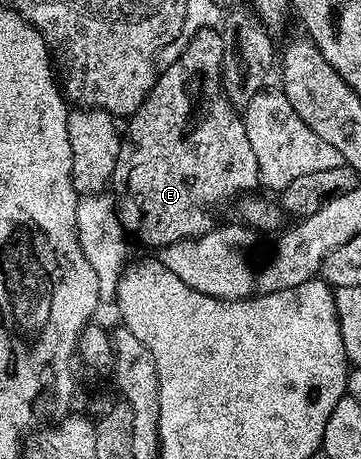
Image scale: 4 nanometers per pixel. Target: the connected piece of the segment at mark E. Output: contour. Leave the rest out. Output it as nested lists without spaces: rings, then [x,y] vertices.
[[[205,30],[197,32],[192,37],[190,44],[179,59],[173,61],[164,67],[161,74],[157,76],[155,85],[147,95],[146,100],[141,103],[134,112],[129,116],[128,123],[130,128],[125,128],[124,138],[122,139],[122,148],[118,151],[118,160],[114,166],[114,177],[112,180],[112,195],[116,200],[119,221],[126,233],[135,235],[140,242],[146,247],[155,247],[161,249],[172,245],[176,241],[184,241],[185,239],[198,239],[204,233],[208,233],[216,225],[213,211],[217,207],[222,207],[225,203],[233,201],[237,195],[239,197],[245,196],[247,193],[253,192],[259,186],[260,180],[258,178],[258,166],[256,165],[256,153],[252,153],[252,144],[248,141],[248,133],[246,132],[243,120],[238,119],[235,108],[232,106],[229,99],[226,98],[222,89],[222,58],[224,57],[224,45],[222,44],[222,36],[217,30]]]

